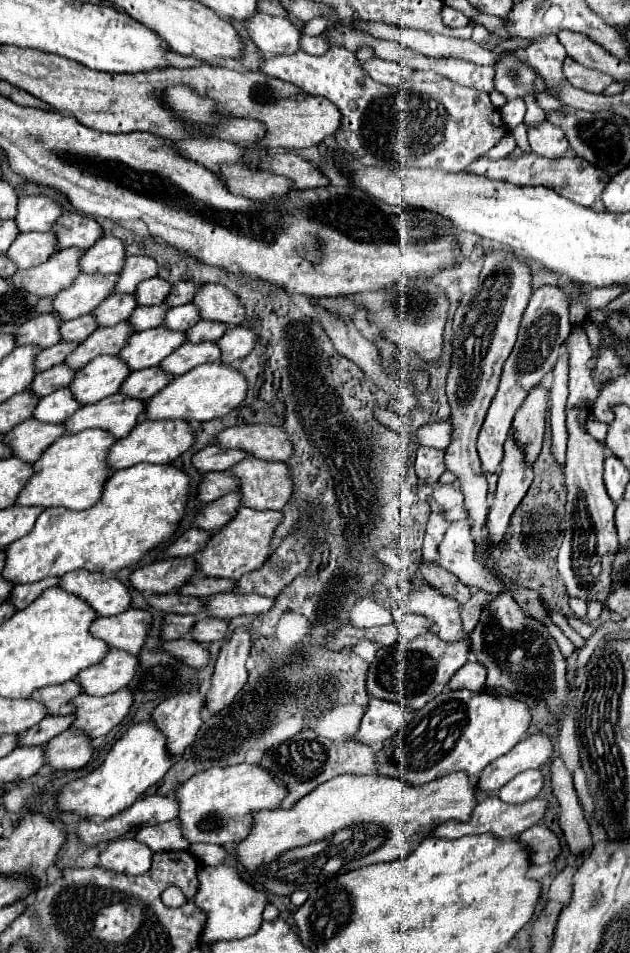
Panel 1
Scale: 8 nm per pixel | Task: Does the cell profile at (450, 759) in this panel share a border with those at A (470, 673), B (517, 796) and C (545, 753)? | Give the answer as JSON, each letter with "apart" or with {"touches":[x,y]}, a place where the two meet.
{"A":{"touches":[464,688]},"B":"apart","C":{"touches":[501,756]}}

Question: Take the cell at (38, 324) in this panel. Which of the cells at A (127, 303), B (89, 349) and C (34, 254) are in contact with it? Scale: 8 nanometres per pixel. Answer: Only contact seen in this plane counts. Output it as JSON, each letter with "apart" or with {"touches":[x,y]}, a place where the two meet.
{"A":"apart","B":"apart","C":"apart"}

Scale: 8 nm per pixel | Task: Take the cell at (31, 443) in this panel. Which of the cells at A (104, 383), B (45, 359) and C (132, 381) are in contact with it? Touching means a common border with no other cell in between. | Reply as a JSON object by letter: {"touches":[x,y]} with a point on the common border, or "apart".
{"A":"apart","B":"apart","C":"apart"}

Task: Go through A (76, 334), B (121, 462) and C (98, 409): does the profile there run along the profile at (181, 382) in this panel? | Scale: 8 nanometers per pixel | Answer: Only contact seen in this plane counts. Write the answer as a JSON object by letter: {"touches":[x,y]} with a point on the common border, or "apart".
{"A":"apart","B":{"touches":[166,418]},"C":{"touches":[145,409]}}

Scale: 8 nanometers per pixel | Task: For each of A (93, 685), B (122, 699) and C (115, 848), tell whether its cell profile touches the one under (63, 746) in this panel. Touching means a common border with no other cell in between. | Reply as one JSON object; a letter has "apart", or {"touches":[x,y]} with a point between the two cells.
{"A":"apart","B":{"touches":[83,731]},"C":"apart"}

